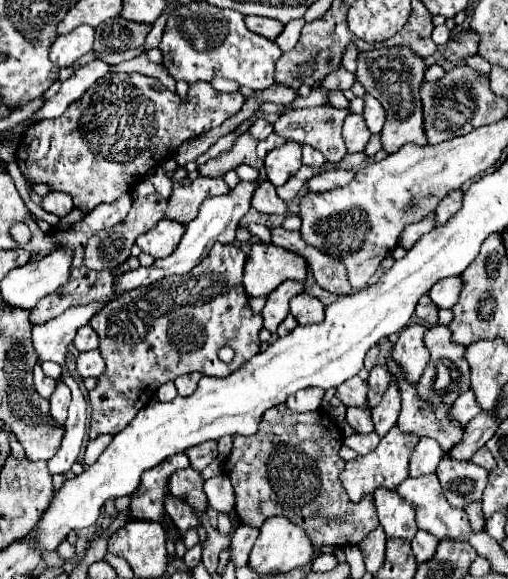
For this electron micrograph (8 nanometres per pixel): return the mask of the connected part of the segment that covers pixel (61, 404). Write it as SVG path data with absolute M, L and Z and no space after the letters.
M58 381L56 391L50 397L50 415L58 425L64 425L68 405L70 405L70 389L62 381Z

